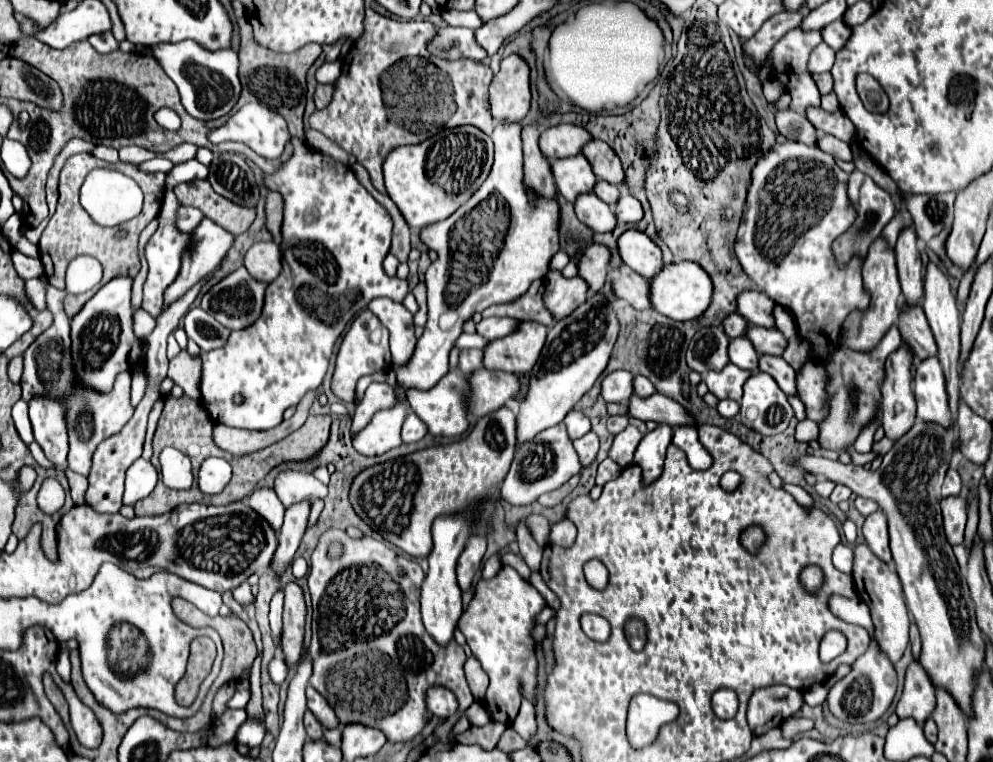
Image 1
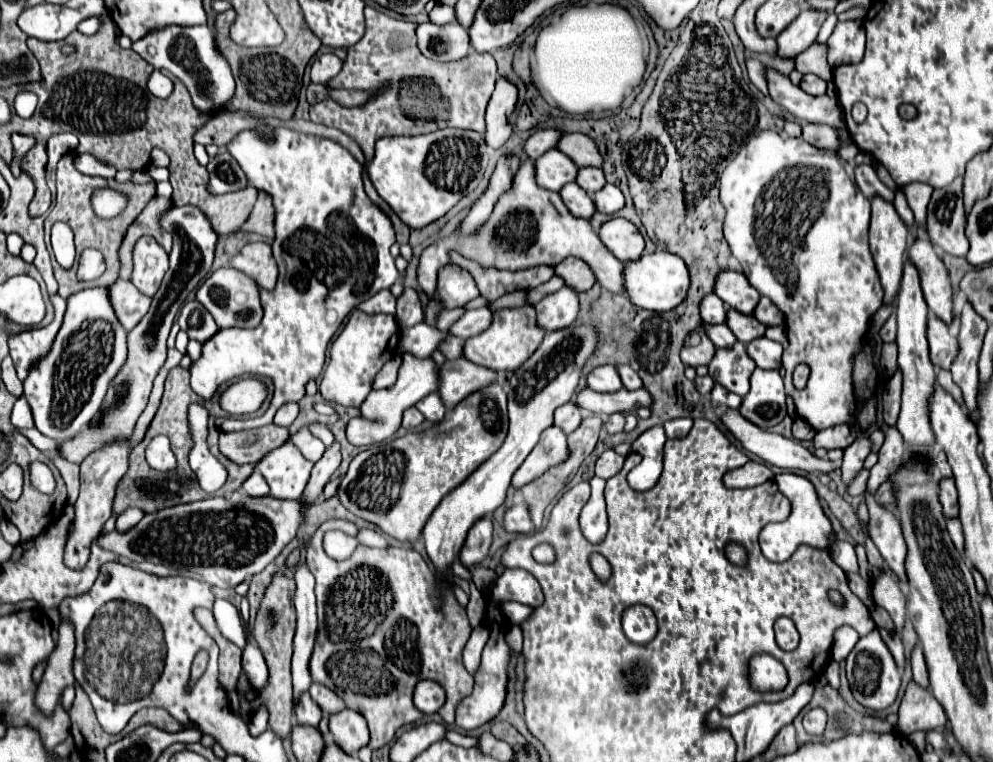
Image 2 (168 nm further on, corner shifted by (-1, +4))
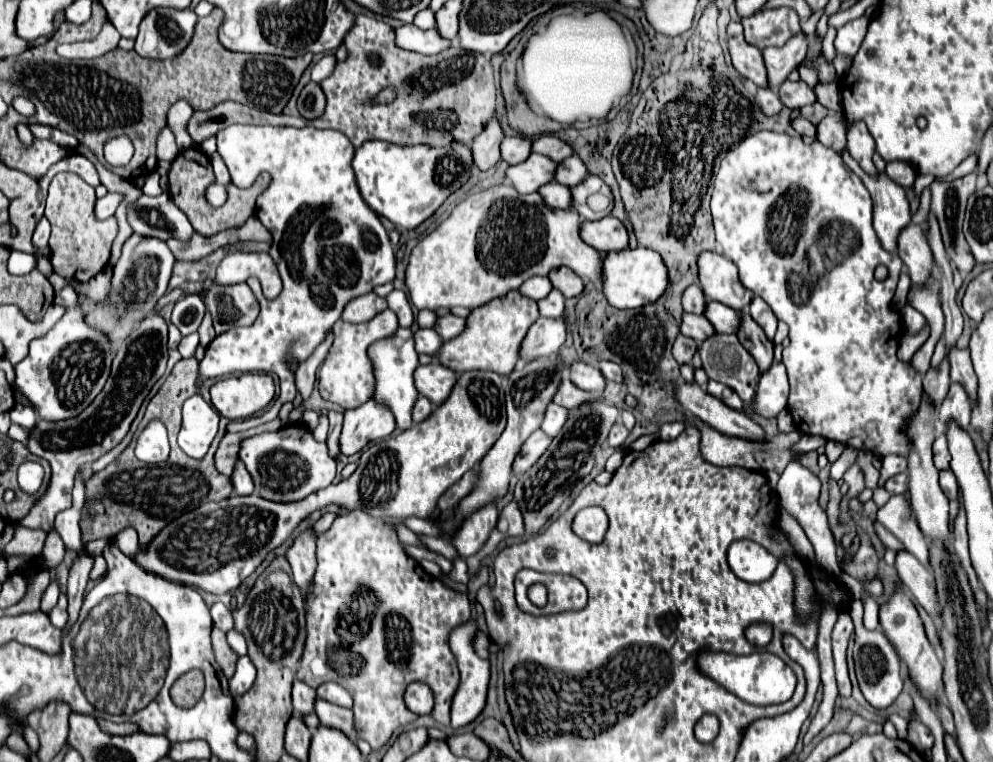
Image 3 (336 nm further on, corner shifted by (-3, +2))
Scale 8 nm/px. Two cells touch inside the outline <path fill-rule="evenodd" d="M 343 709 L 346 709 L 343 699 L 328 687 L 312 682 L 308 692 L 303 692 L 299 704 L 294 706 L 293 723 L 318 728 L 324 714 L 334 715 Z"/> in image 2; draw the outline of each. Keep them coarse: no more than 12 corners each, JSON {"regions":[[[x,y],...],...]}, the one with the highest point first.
{"regions":[[[312,682],[308,692],[323,715],[346,709],[328,687]],[[303,692],[294,706],[293,723],[318,728],[319,705]]]}

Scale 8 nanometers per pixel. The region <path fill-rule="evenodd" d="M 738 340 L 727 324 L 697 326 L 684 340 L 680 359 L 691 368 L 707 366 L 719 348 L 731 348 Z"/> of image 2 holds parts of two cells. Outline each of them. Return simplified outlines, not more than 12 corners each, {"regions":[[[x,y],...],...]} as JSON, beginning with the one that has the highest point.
{"regions":[[[703,324],[715,348],[731,348],[738,340],[727,324]],[[705,326],[684,340],[680,359],[691,368],[707,366],[715,344]]]}

